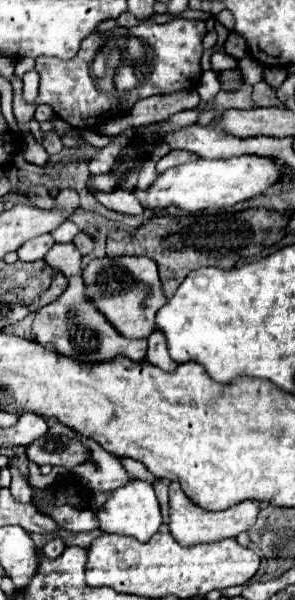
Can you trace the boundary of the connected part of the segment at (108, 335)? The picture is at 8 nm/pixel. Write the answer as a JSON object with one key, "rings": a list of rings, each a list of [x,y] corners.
{"rings":[[[55,244],[49,254],[47,254],[47,264],[53,264],[61,270],[63,274],[69,278],[69,288],[51,304],[43,306],[41,310],[35,312],[35,320],[33,320],[33,336],[39,344],[53,344],[57,348],[59,354],[63,356],[71,356],[75,360],[81,362],[103,362],[103,360],[111,360],[115,356],[127,356],[135,362],[141,362],[145,358],[147,352],[147,340],[127,340],[125,336],[119,336],[119,332],[115,332],[115,328],[111,328],[111,324],[107,324],[107,318],[101,312],[95,312],[95,306],[91,304],[91,300],[87,300],[87,294],[83,292],[83,278],[81,278],[81,266],[73,264],[73,258],[81,258],[77,248],[71,250],[61,250],[59,246],[71,246],[69,244]]]}

